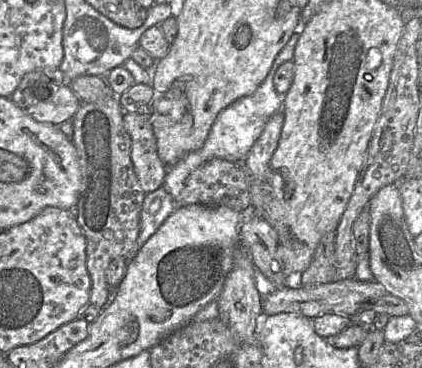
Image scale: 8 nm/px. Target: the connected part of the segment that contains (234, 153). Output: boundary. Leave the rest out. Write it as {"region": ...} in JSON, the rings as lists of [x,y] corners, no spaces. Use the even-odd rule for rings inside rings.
{"region":[[[299,30],[291,36],[284,48],[276,56],[268,75],[257,90],[252,95],[239,98],[226,107],[217,116],[203,146],[186,154],[177,164],[168,168],[162,187],[172,196],[177,205],[179,205],[179,197],[187,178],[202,164],[214,158],[243,164],[245,157],[261,136],[268,120],[282,110],[283,98],[275,90],[274,76],[282,64],[292,61],[298,39]]]}

